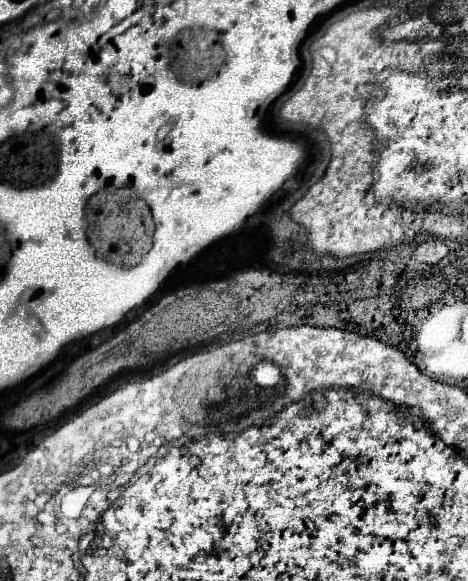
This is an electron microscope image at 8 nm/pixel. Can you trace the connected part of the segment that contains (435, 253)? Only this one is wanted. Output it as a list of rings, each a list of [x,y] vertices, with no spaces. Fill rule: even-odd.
[[[427,239],[423,243],[419,243],[415,247],[415,251],[411,253],[411,259],[419,261],[419,263],[427,263],[427,265],[435,265],[437,261],[441,261],[447,255],[447,245],[437,241],[437,239]]]

